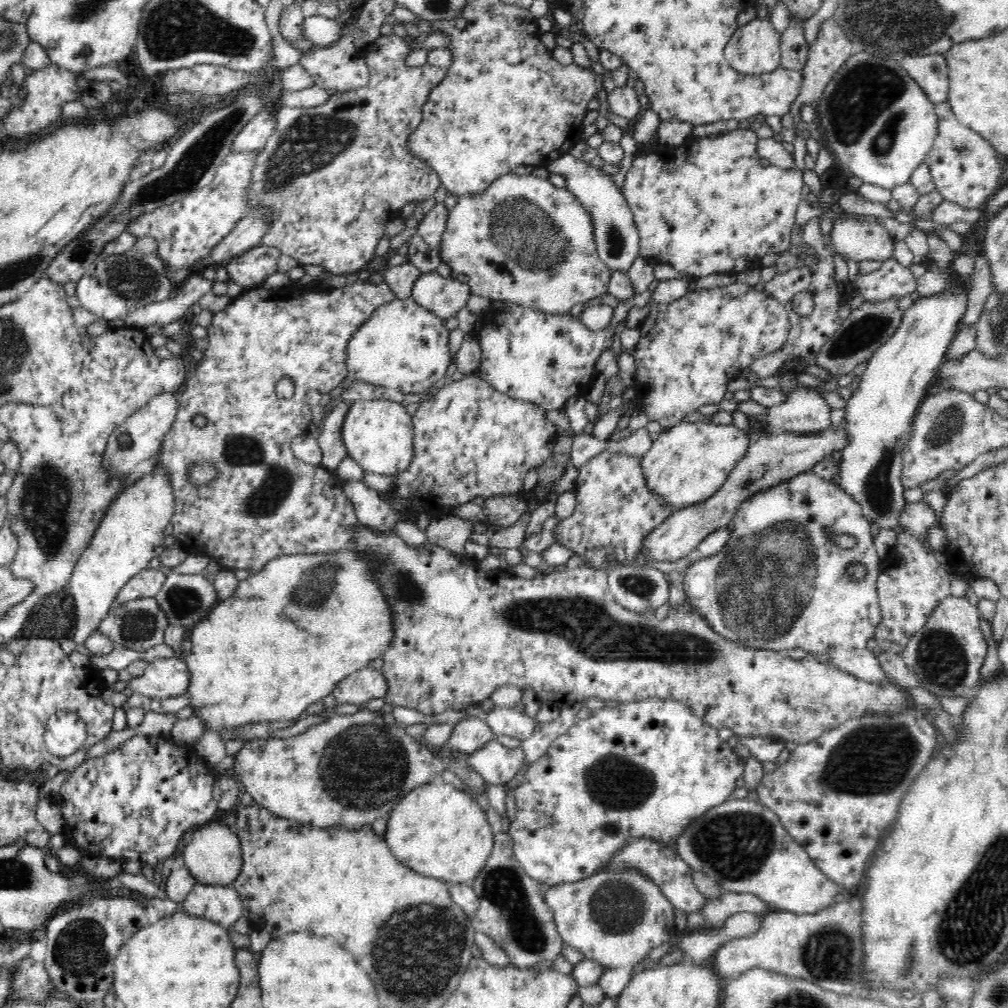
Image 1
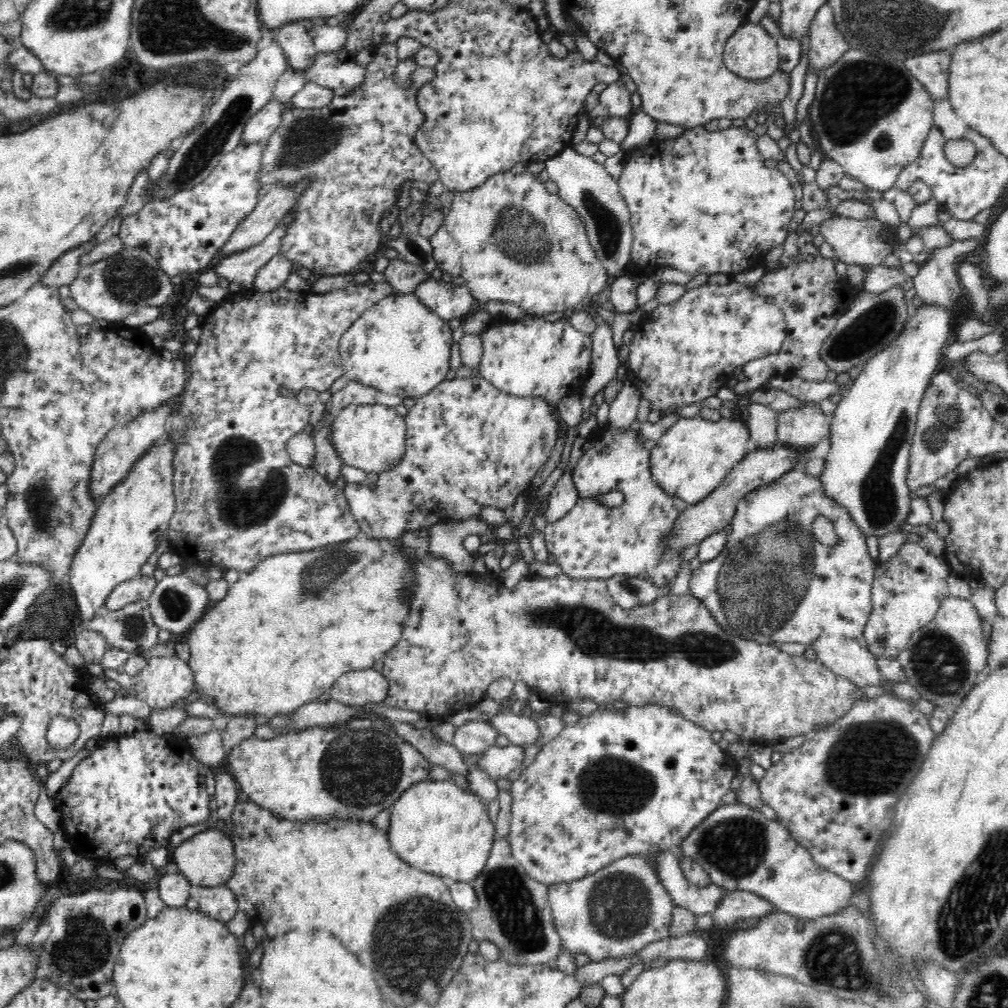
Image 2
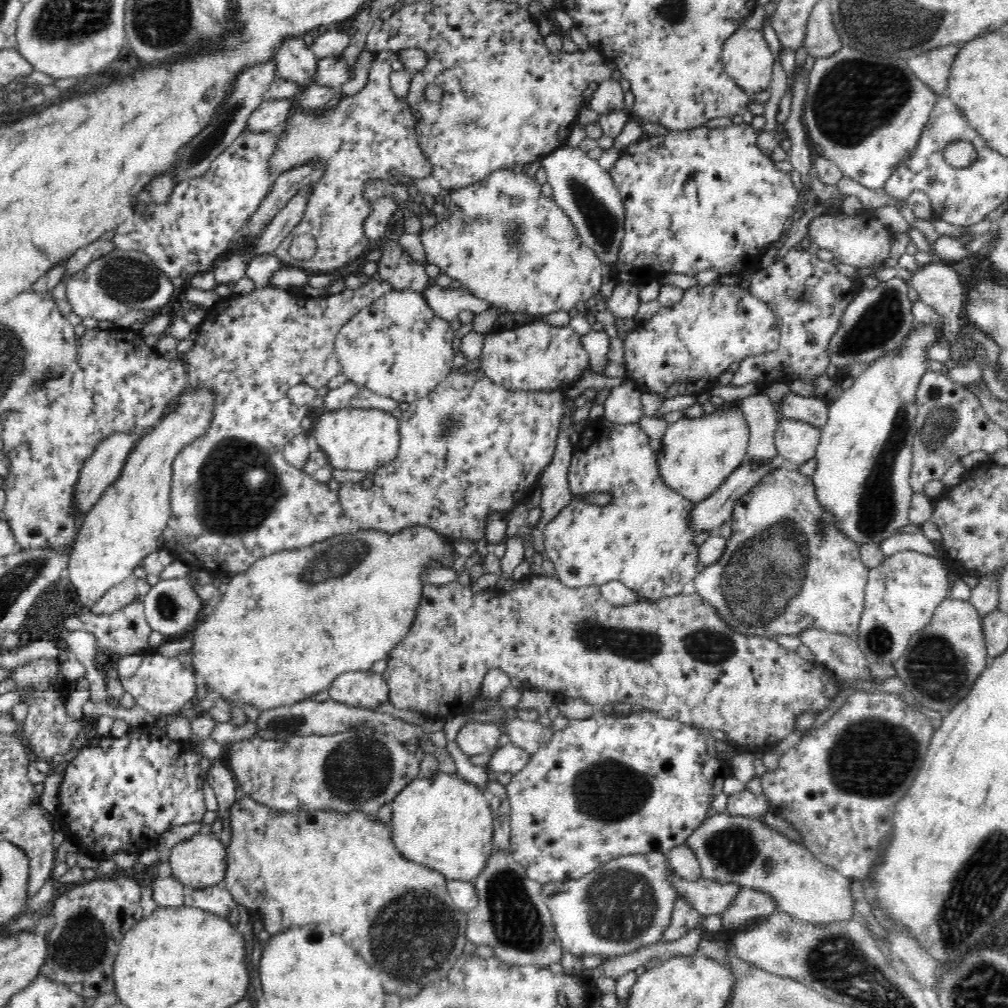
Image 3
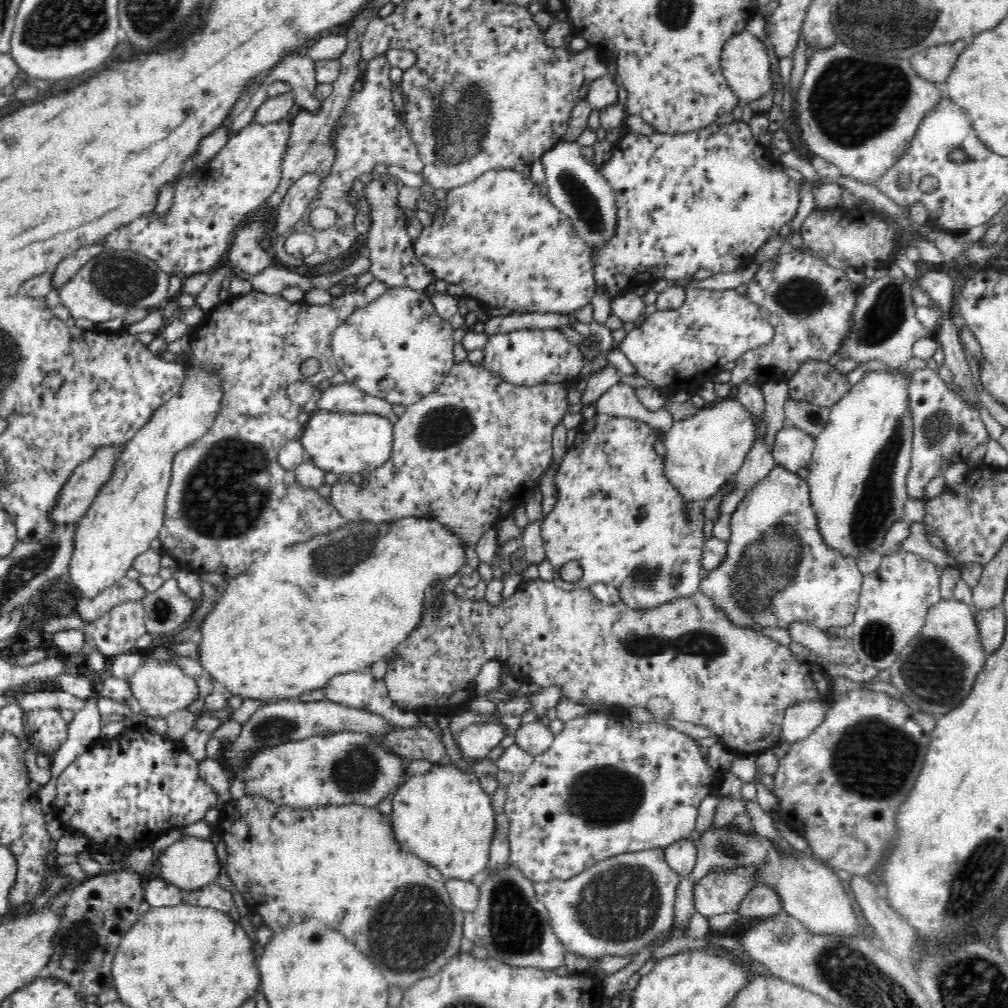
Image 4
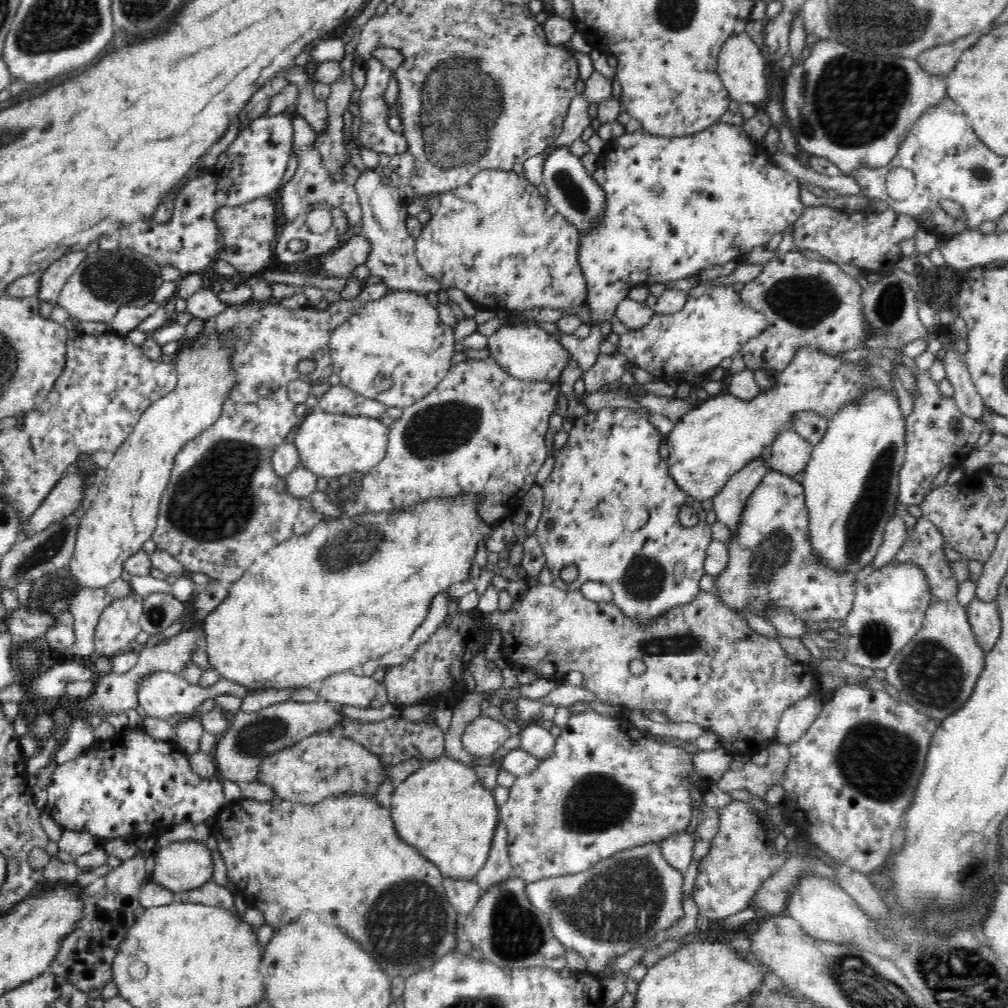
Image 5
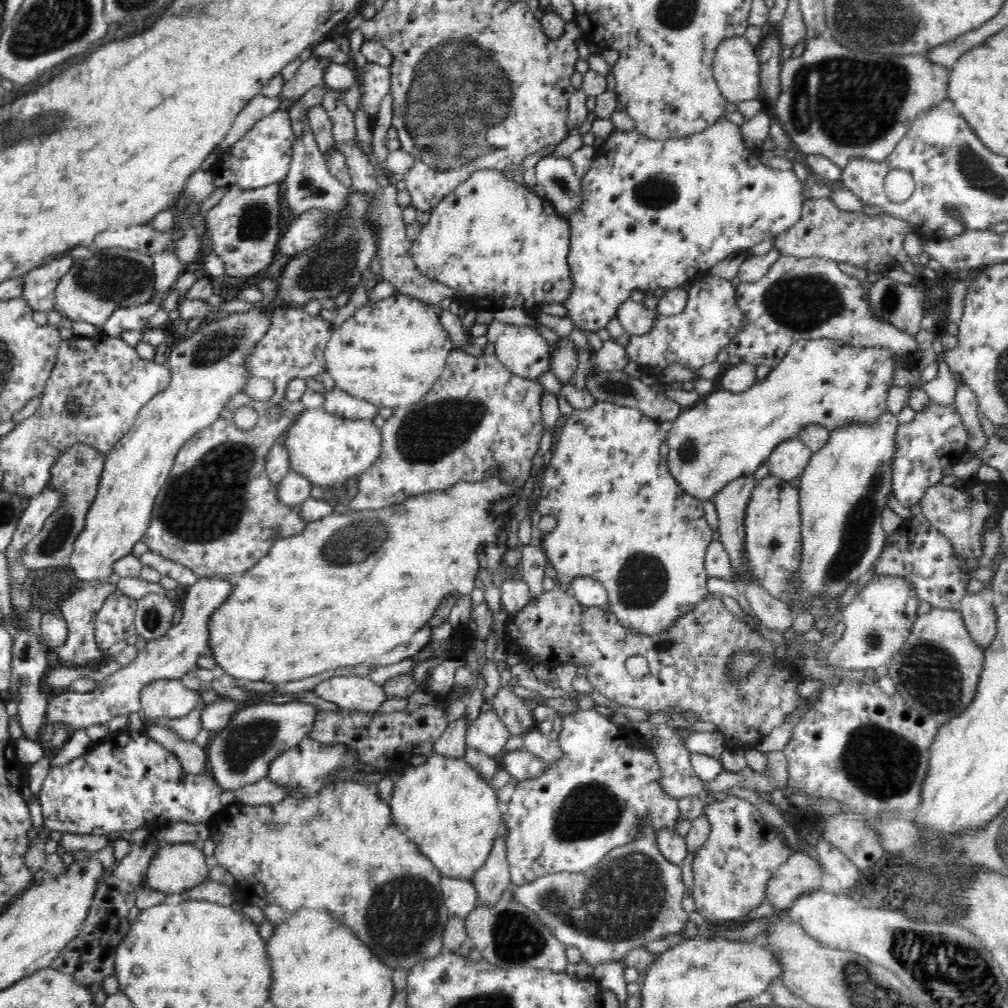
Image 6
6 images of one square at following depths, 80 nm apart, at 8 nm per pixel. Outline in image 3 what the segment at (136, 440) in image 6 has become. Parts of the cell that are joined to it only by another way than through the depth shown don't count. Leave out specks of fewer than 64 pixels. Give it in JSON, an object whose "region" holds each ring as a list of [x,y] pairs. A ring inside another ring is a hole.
{"region":[[[198,383],[184,390],[177,401],[174,411],[160,417],[132,445],[122,473],[80,522],[79,534],[68,554],[68,571],[86,610],[98,603],[110,588],[132,577],[134,568],[158,548],[158,538],[171,518],[173,461],[182,448],[209,429],[216,393],[212,387]]]}

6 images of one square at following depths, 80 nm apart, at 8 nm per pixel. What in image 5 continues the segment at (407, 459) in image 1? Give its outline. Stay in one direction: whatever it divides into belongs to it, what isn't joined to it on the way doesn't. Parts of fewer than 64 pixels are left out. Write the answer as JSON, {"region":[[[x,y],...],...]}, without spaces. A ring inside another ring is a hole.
{"region":[[[314,407],[308,411],[302,426],[294,436],[294,448],[304,471],[319,478],[350,476],[354,472],[368,473],[387,452],[387,426],[380,419],[365,416],[332,414]]]}

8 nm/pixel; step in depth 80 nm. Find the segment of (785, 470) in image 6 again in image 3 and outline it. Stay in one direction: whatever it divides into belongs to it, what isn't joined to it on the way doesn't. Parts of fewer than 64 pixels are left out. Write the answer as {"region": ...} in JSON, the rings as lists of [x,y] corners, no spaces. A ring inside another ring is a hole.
{"region":[[[782,417],[775,430],[774,442],[782,458],[802,466],[815,457],[820,434],[820,427],[800,419]]]}

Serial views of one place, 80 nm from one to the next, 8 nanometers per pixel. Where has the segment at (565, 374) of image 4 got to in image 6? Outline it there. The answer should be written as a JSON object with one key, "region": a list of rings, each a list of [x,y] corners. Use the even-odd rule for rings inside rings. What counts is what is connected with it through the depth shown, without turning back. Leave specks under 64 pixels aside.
{"region":[[[492,320],[486,332],[487,340],[494,344],[495,355],[506,370],[525,379],[537,380],[540,374],[552,371],[550,365],[550,343],[528,325],[513,325]]]}

